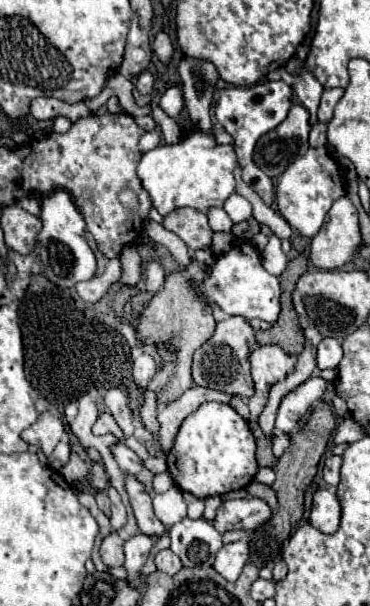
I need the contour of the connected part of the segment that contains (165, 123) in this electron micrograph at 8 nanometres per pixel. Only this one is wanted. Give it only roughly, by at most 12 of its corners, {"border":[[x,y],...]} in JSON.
{"border":[[158,108],[152,110],[168,146],[180,142],[180,128],[174,118]]}

